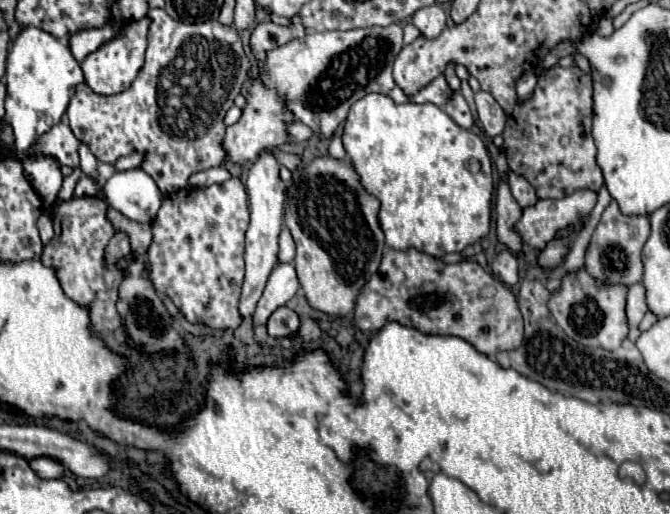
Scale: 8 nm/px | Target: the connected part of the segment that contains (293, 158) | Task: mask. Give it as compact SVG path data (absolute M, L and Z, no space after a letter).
M277 151L277 159L289 169L289 171L297 171L299 165L301 165L301 157L299 155L293 155L293 153L283 153L283 151Z

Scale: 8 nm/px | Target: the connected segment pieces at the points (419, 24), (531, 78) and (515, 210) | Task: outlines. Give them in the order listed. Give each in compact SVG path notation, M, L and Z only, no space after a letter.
M433 3L429 7L419 9L413 17L411 23L421 31L423 37L427 39L435 39L447 25L447 15L443 11L443 7L439 3Z
M533 71L525 73L525 75L517 81L517 97L519 97L519 101L531 99L535 85L537 85L537 75L535 75Z
M499 179L497 183L497 197L495 197L495 211L497 211L497 235L499 241L513 253L521 253L521 237L513 233L513 225L517 217L521 217L521 207L513 199L507 181Z

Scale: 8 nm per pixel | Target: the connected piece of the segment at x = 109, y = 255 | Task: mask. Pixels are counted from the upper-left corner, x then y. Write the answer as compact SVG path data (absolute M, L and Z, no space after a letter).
M115 233L105 249L105 267L107 269L113 269L121 259L125 259L127 255L131 253L131 247L129 247L129 239L123 235L123 233Z

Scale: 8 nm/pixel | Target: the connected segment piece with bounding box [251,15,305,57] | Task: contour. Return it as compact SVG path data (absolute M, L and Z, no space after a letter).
M297 15L291 19L289 27L275 25L273 21L259 23L251 33L251 49L255 57L265 57L265 51L275 49L277 45L283 45L285 41L291 41L293 37L303 37L305 27L301 21L297 21Z

